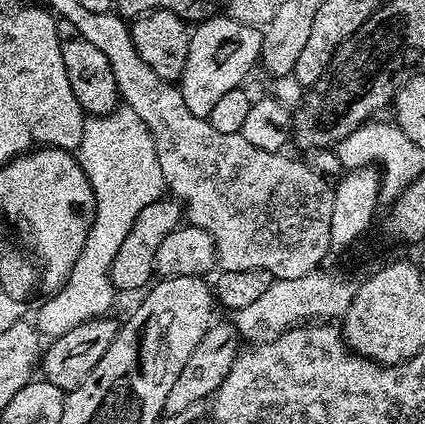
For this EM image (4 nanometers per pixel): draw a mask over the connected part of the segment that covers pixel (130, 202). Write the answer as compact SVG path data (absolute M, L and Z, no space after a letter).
M120 106L114 112L104 116L91 116L84 119L77 159L93 186L95 217L91 220L91 229L83 238L81 254L75 256L73 270L67 274L66 282L54 289L44 299L47 301L35 312L33 325L40 337L43 338L69 334L69 330L73 330L73 326L81 326L81 322L93 320L96 316L106 316L112 311L111 303L114 302L115 296L117 297L117 290L111 285L110 277L113 258L117 258L117 250L121 250L121 242L125 242L125 234L129 234L129 230L133 230L133 222L137 222L137 214L141 214L141 210L145 210L145 206L161 199L165 192L161 162L157 162L157 150L153 146L153 138L149 134L145 122L137 116L132 108Z

